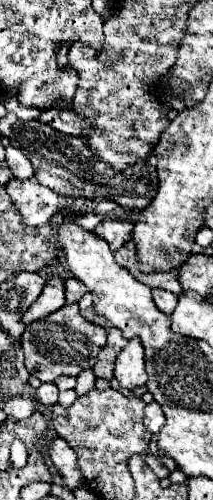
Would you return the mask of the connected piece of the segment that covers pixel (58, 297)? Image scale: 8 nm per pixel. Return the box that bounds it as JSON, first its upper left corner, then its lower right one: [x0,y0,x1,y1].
[22,279,66,325]

